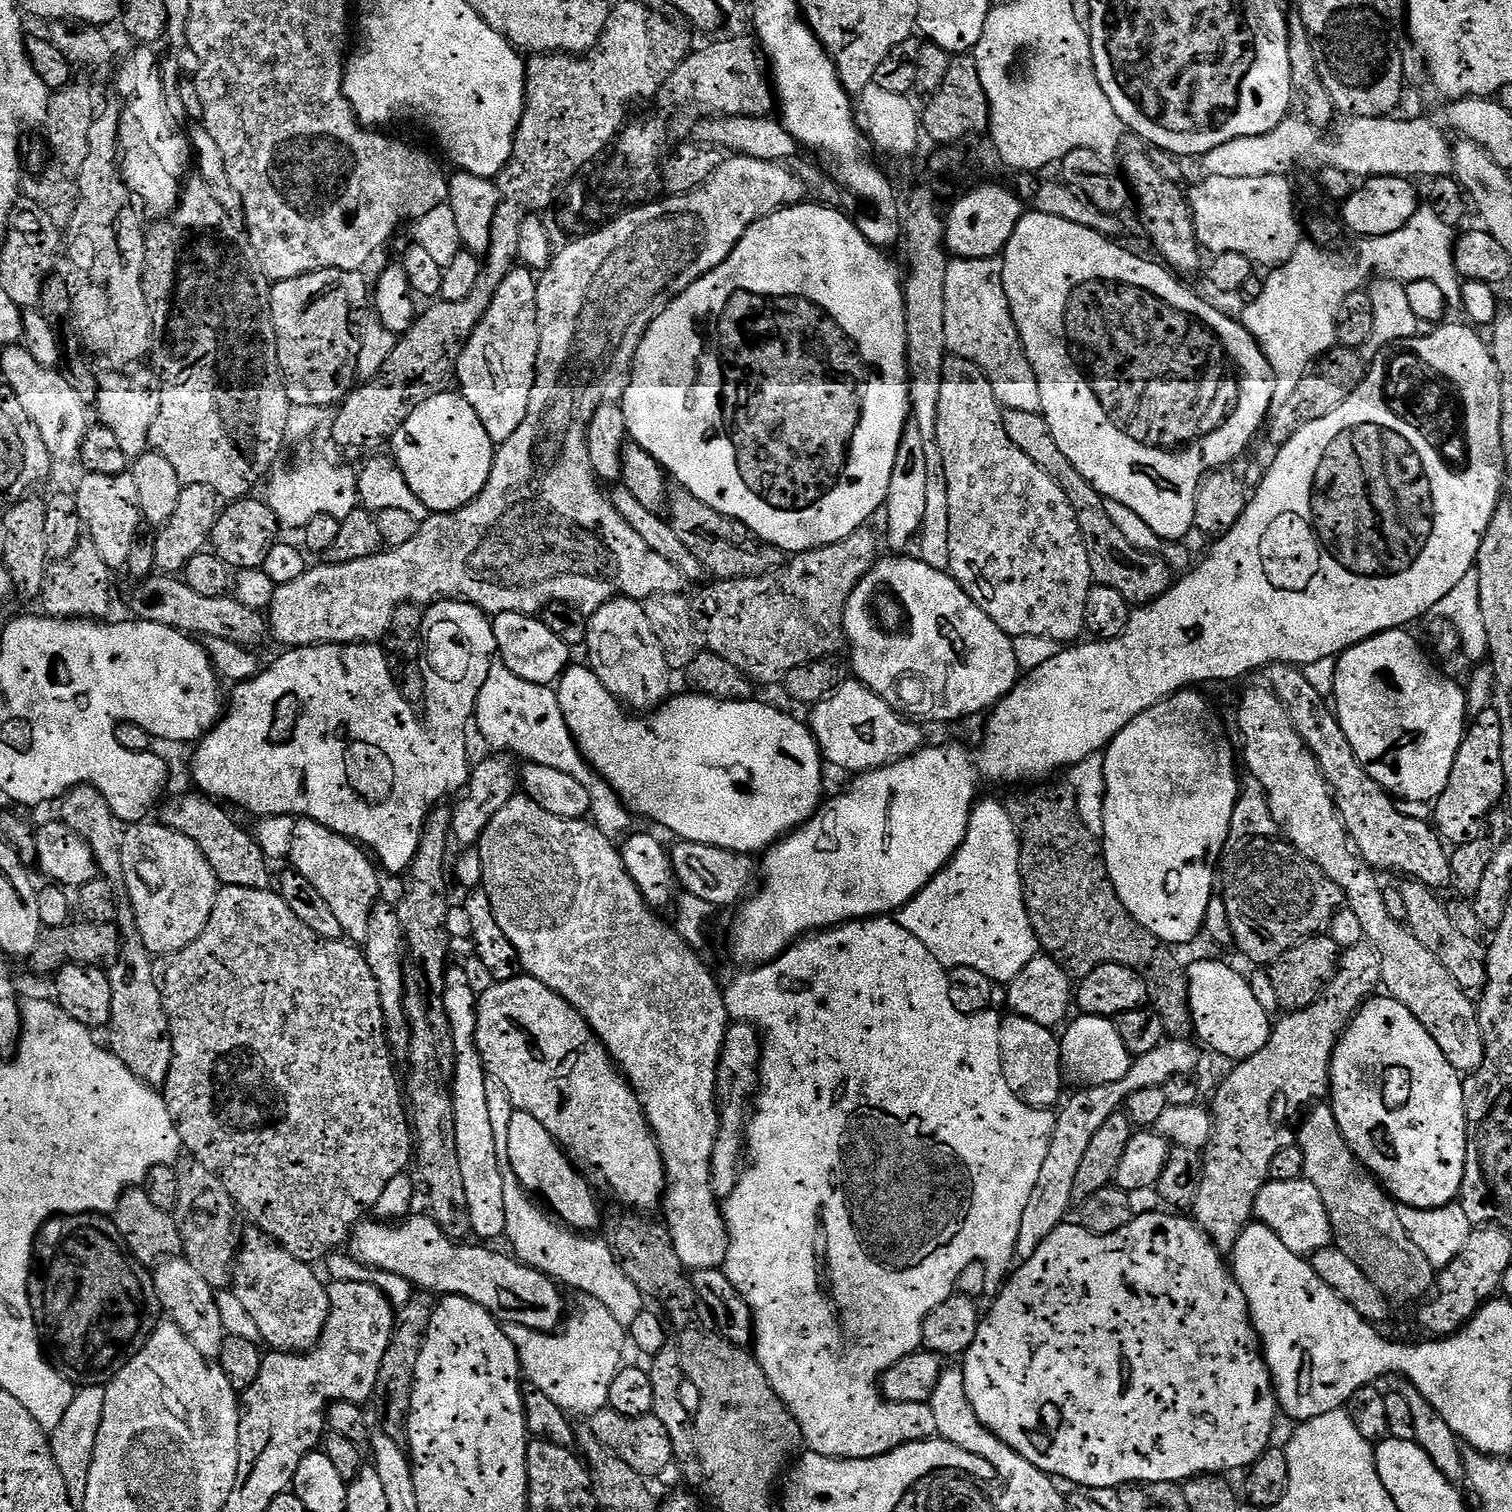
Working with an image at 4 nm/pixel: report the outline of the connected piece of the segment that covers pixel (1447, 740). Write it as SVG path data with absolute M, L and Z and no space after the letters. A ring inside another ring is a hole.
M1408 630L1379 632L1340 653L1336 661L1334 711L1358 762L1389 794L1406 796L1407 801L1433 800L1446 790L1454 758L1464 741L1469 719L1468 697L1448 676L1432 665L1420 644Z

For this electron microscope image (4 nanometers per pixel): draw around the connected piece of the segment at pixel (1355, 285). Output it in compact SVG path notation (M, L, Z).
M1420 206L1412 218L1400 230L1395 230L1385 237L1361 239L1356 252L1328 252L1327 247L1315 242L1303 242L1294 252L1293 260L1280 268L1271 269L1265 279L1265 290L1258 298L1247 301L1243 306L1244 328L1258 343L1270 362L1272 372L1276 376L1273 405L1286 402L1290 394L1302 382L1309 368L1324 355L1337 347L1336 319L1342 302L1350 294L1361 291L1373 277L1386 277L1398 281L1425 280L1434 282L1442 290L1449 306L1460 304L1462 277L1456 270L1455 247L1458 239L1453 225L1442 222L1438 214L1434 214L1431 206Z

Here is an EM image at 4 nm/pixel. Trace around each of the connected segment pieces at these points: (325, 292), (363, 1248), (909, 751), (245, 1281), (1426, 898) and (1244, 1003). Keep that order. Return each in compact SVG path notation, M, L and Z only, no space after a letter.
M327 268L307 272L298 278L278 280L271 285L268 305L276 331L280 373L284 375L288 400L295 407L331 409L346 399L357 383L360 337L358 328L352 325L352 312L360 312L370 304L370 284L364 281L364 275L363 271Z
M416 1215L393 1224L379 1218L365 1219L352 1230L350 1255L368 1268L404 1275L417 1289L470 1298L470 1302L478 1302L478 1306L501 1322L518 1323L530 1330L550 1333L561 1327L566 1316L564 1296L560 1293L561 1285L551 1276L511 1255L491 1252L488 1249L491 1247L451 1240L442 1234L431 1215Z
M849 678L845 684L844 681L837 683L836 691L831 692L825 700L811 705L810 712L810 727L820 747L821 757L829 765L832 763L836 768L845 768L851 774L887 768L896 760L913 756L925 743L919 723L897 712L855 678Z
M252 1226L249 1229L245 1236L243 1233L242 1243L238 1248L238 1259L232 1270L231 1291L235 1292L238 1302L242 1302L242 1306L254 1317L254 1323L262 1334L262 1341L265 1345L269 1344L269 1349L306 1352L309 1348L314 1348L320 1341L330 1310L326 1284L315 1277L312 1265L294 1258L294 1254L287 1252L277 1240L271 1240L259 1228Z
M1408 878L1399 887L1403 901L1407 905L1408 931L1414 934L1414 938L1418 938L1418 942L1422 942L1422 946L1426 946L1426 950L1430 950L1430 954L1434 954L1434 958L1438 958L1438 962L1442 962L1442 966L1446 966L1450 978L1458 982L1462 991L1469 994L1483 992L1488 981L1488 957L1485 945L1480 940L1466 938L1466 934L1462 934L1462 930L1458 930L1454 922L1450 922L1445 901L1440 901L1432 893L1435 891L1429 885Z
M1196 960L1188 964L1185 972L1188 976L1193 1033L1216 1053L1239 1062L1253 1057L1266 1046L1274 1027L1271 1015L1259 1005L1247 977L1230 965L1218 960Z

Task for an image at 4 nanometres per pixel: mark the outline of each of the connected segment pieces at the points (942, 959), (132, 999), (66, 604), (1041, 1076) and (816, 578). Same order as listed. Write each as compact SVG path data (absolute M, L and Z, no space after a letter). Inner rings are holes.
M977 799L972 806L966 838L943 868L911 902L895 913L902 930L910 930L945 969L970 966L980 970L1000 986L1011 984L1012 979L1041 951L1040 943L1028 917L1024 901L1024 883L1020 873L1020 836L1010 818L1007 807L996 800Z
M124 902L117 907L115 923L120 930L122 941L120 952L116 955L116 961L107 969L110 978L111 1009L110 1018L107 1022L107 1031L112 1031L106 1039L107 1047L120 1059L124 1065L145 1084L153 1086L163 1085L168 1077L168 1064L172 1060L172 1036L168 1033L168 1015L162 1002L160 993L160 980L152 973L153 957L146 950L142 938L138 934L138 926L134 918L134 910L131 903Z
M81 539L79 546L70 554L66 554L66 558L49 563L48 573L44 576L44 586L38 597L39 603L44 603L43 615L95 621L107 617L104 615L112 608L112 576L114 576L113 569L108 568L102 554L98 554L98 546L94 546L94 542L90 539Z
M1008 1014L1000 1021L1000 1045L1002 1070L1006 1074L1006 1082L1010 1082L1010 1090L1014 1090L1014 1094L1018 1094L1018 1098L1030 1106L1055 1109L1062 1100L1060 1087L1064 1088L1066 1084L1060 1071L1060 1041L1057 1033L1038 1022L1030 1022L1030 1018Z
M865 526L854 530L854 534L850 534L846 538L842 538L833 544L827 544L821 548L811 548L808 552L797 552L780 568L773 568L770 572L764 572L761 576L743 576L737 580L716 580L712 582L709 588L704 588L697 594L696 600L691 601L692 614L696 617L696 631L699 639L706 643L707 651L718 654L722 658L726 658L726 662L734 662L734 666L738 666L738 670L742 670L757 685L760 684L776 684L779 685L783 681L786 674L790 674L790 670L794 670L794 666L802 666L811 660L822 660L831 657L831 652L836 652L846 644L844 634L844 611L846 610L846 602L850 598L850 594L854 590L854 586L858 586L861 578L867 574L876 563L878 553L876 553L876 536L871 532L871 527Z

